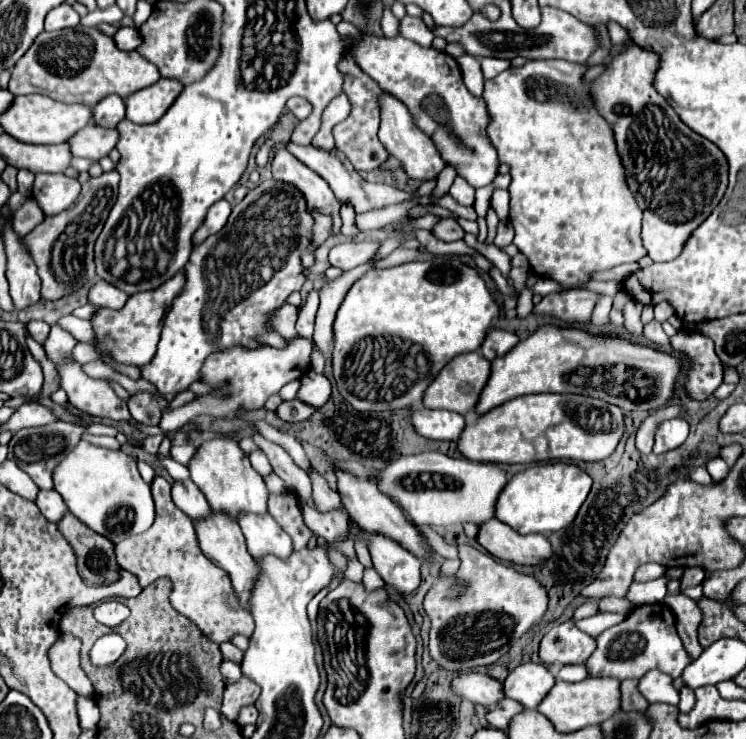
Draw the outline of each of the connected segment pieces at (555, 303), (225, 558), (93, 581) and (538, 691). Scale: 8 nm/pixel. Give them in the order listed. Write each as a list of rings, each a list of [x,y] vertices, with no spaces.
[[[570,289],[570,291],[550,293],[550,295],[542,297],[542,301],[534,307],[534,311],[554,315],[566,325],[578,325],[578,323],[590,321],[596,299],[598,299],[598,295],[592,291]]]
[[[212,511],[208,513],[208,519],[200,519],[200,523],[194,523],[194,531],[198,537],[198,545],[202,549],[202,553],[218,567],[222,567],[224,571],[228,571],[234,591],[240,597],[240,603],[248,609],[248,595],[252,591],[252,585],[258,577],[258,565],[254,563],[252,555],[246,549],[246,539],[238,527],[238,523],[232,523],[232,519],[228,519],[228,515],[224,515],[224,511]]]
[[[72,513],[62,517],[58,529],[72,545],[78,571],[88,585],[106,585],[120,579],[120,565],[116,563],[114,543],[110,539],[86,527]]]
[[[524,663],[518,665],[504,681],[504,693],[522,703],[526,709],[538,709],[540,701],[554,687],[556,679],[542,663]]]

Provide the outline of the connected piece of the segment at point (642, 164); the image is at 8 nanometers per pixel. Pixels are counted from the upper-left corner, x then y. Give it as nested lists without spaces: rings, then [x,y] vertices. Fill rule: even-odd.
[[[630,43],[628,49],[614,57],[608,69],[592,83],[592,97],[600,115],[614,129],[618,153],[626,169],[628,187],[644,211],[642,241],[648,257],[654,261],[672,261],[680,255],[688,235],[692,235],[692,231],[706,221],[706,217],[724,197],[724,191],[728,187],[728,161],[712,141],[686,127],[672,105],[666,103],[666,99],[660,97],[660,93],[654,89],[652,83],[658,71],[658,63],[660,57],[656,53],[644,51]]]

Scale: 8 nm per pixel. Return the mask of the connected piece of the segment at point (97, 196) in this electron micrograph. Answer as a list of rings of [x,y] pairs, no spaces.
[[[118,171],[92,177],[86,185],[82,185],[80,197],[66,211],[54,217],[46,217],[34,231],[20,239],[38,267],[38,275],[42,279],[42,299],[46,301],[62,299],[96,279],[94,241],[98,239],[102,225],[108,219],[112,205],[116,203],[118,179],[120,179]]]

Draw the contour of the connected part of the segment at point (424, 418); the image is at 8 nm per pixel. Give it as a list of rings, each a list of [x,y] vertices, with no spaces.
[[[416,409],[412,413],[412,423],[418,435],[436,441],[456,441],[466,425],[462,415],[454,411],[430,411],[430,409]]]

